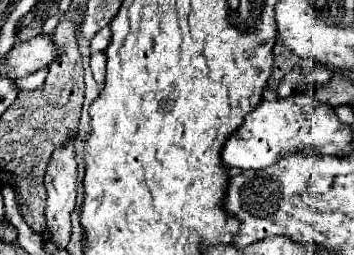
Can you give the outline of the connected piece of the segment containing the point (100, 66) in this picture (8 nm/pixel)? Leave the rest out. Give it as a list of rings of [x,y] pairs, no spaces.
[[[103,51],[92,54],[90,69],[92,69],[92,75],[94,79],[96,79],[96,83],[98,83],[100,87],[104,87],[104,77],[106,77],[106,56]]]

